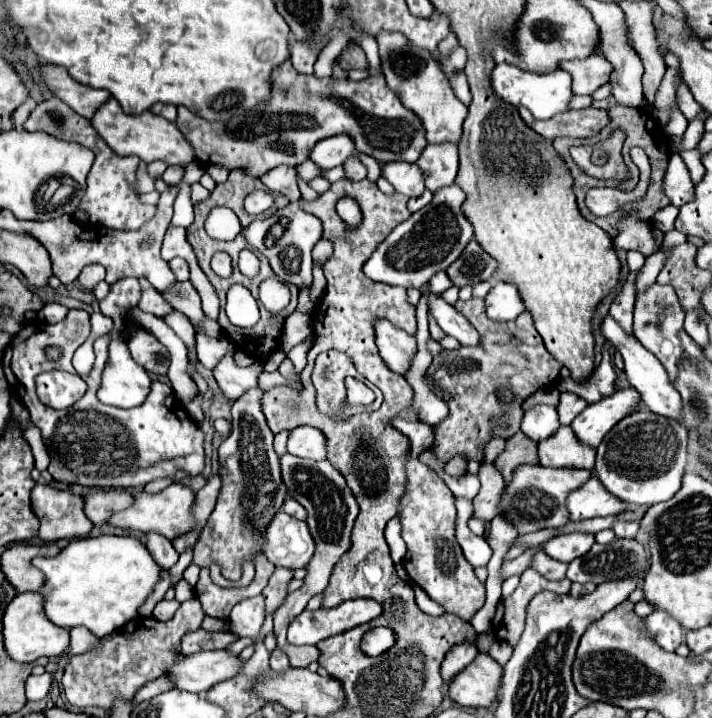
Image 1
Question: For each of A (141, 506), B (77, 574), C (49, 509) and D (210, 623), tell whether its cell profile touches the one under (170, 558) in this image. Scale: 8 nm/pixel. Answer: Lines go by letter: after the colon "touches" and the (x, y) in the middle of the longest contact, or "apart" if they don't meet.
A: touches (159, 534)
B: touches (153, 556)
C: apart
D: apart

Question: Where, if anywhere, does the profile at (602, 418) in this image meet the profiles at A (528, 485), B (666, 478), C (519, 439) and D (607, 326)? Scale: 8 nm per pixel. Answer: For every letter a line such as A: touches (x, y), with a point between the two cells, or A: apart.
A: apart
B: touches (615, 425)
C: apart
D: touches (638, 393)

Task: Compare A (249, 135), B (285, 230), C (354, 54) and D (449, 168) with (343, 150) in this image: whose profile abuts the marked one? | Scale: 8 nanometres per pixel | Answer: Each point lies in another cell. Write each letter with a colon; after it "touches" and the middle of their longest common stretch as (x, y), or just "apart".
A: touches (331, 136)
B: apart
C: apart
D: apart

